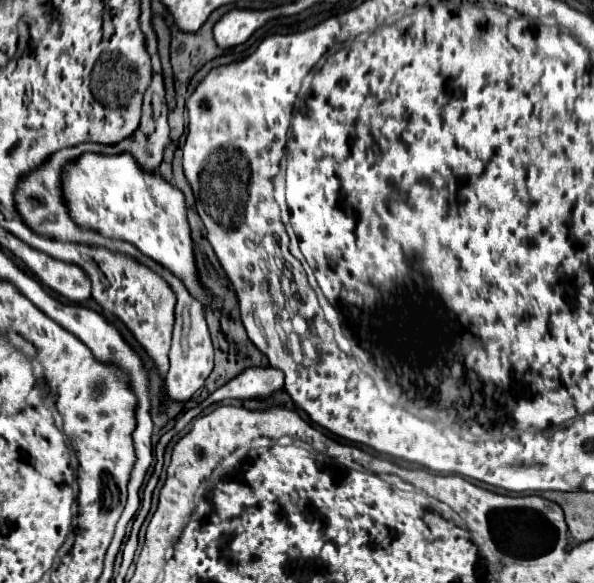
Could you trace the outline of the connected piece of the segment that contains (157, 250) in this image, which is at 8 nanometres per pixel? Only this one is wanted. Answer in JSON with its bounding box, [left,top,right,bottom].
[62,151,212,307]

